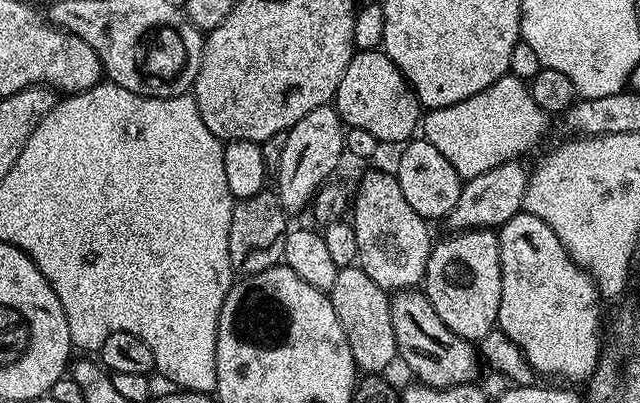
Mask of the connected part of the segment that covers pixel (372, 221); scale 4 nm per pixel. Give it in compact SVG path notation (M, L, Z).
M377 169L357 185L357 198L351 201L351 220L359 242L359 268L367 271L379 287L387 291L409 291L425 279L431 248L426 218L419 216L403 196L396 176Z

